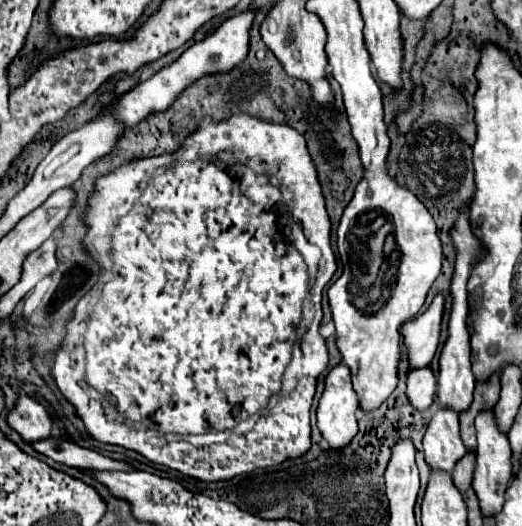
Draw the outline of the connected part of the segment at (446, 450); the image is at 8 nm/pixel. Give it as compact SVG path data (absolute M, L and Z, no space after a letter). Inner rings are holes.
M439 408L423 438L425 460L431 468L453 472L455 464L467 452L459 434L459 414L451 408Z

